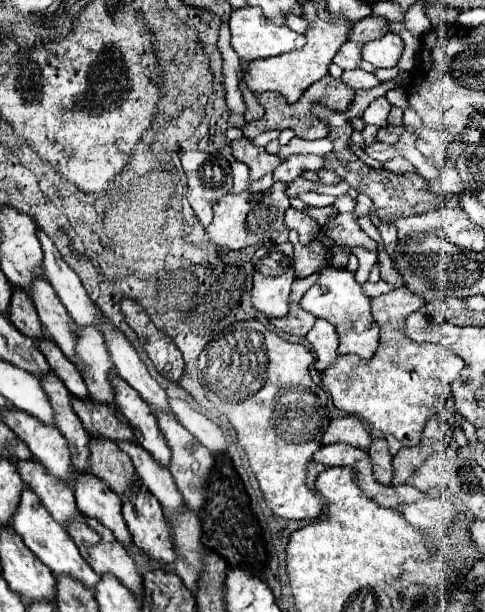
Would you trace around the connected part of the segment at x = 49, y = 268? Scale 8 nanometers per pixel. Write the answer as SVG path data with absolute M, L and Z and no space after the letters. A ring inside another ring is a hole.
M37 227L37 235L39 235L39 243L43 247L43 273L45 273L45 279L53 285L55 293L59 295L61 303L65 305L65 309L69 311L69 315L73 317L75 323L79 323L81 327L95 325L97 319L99 319L99 311L95 309L93 301L89 299L81 279L63 261L61 253L53 245L53 241L39 227Z

